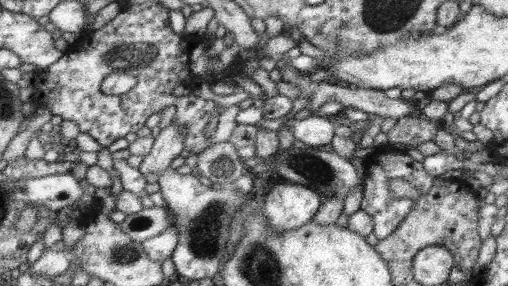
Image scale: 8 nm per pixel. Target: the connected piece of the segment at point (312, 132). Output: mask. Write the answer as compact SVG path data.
M313 114L306 119L291 119L294 139L310 147L331 145L335 138L335 127L326 117Z

